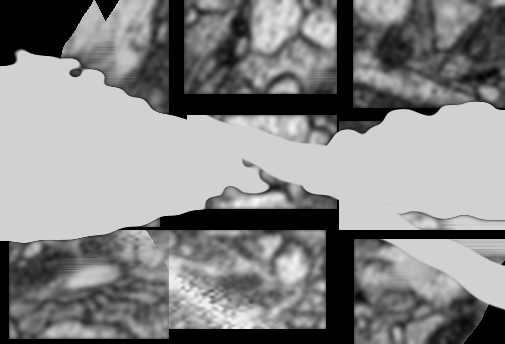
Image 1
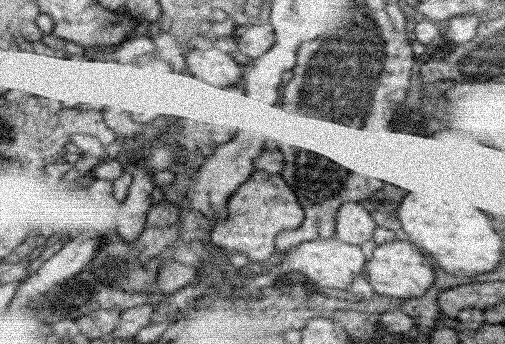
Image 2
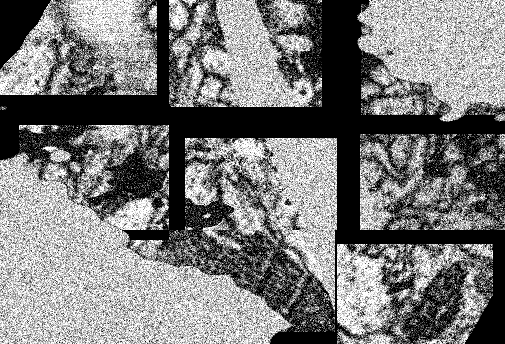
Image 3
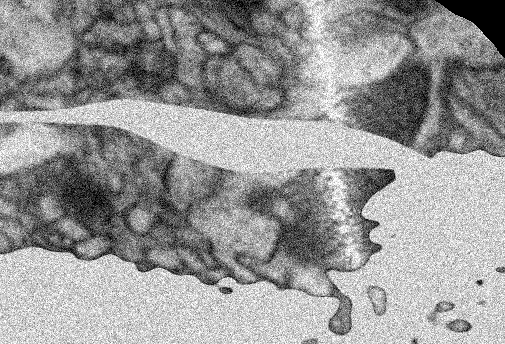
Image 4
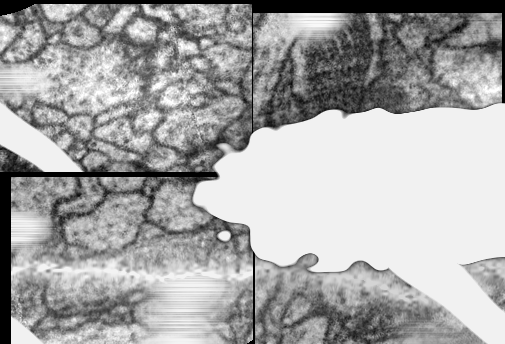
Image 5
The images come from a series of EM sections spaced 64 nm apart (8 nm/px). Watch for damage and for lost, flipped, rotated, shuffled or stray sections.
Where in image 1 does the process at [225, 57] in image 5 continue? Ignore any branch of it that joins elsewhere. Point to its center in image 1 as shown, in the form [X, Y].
[373, 277]

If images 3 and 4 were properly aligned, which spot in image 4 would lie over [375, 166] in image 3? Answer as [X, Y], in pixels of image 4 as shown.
[227, 71]

